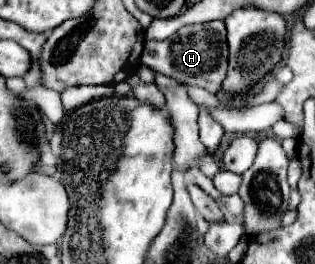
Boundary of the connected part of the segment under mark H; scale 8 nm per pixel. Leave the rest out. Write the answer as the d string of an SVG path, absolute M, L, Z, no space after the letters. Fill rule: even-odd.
M222 22L200 24L198 34L190 34L188 38L166 38L166 40L148 40L144 44L144 52L140 62L150 66L154 72L176 78L182 84L200 86L212 94L220 90L220 84L226 76L228 68L228 44L226 44L226 28Z

